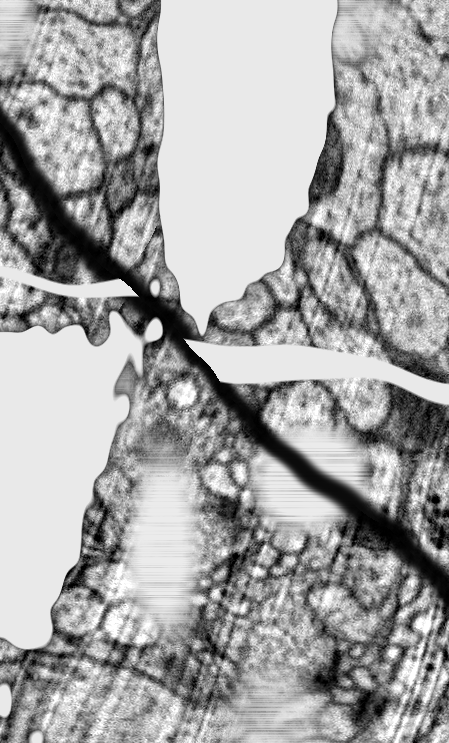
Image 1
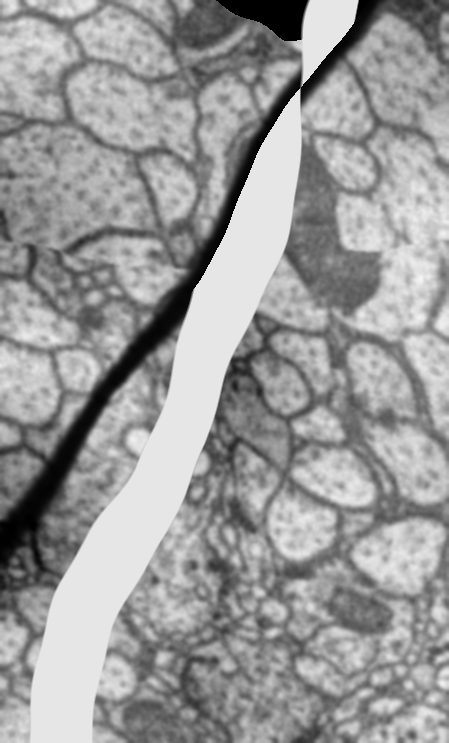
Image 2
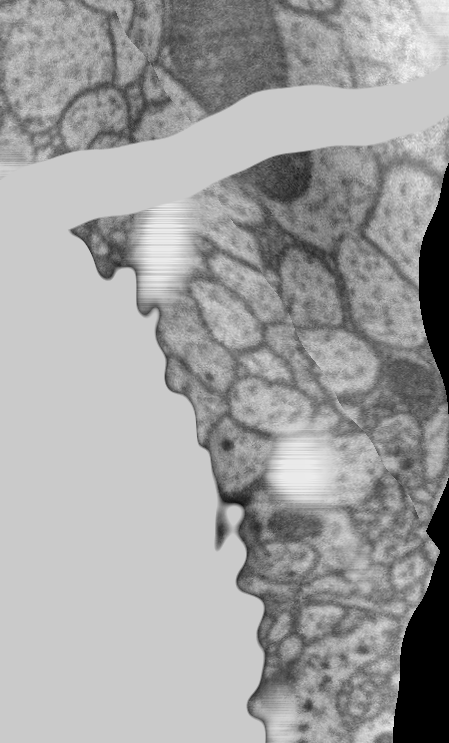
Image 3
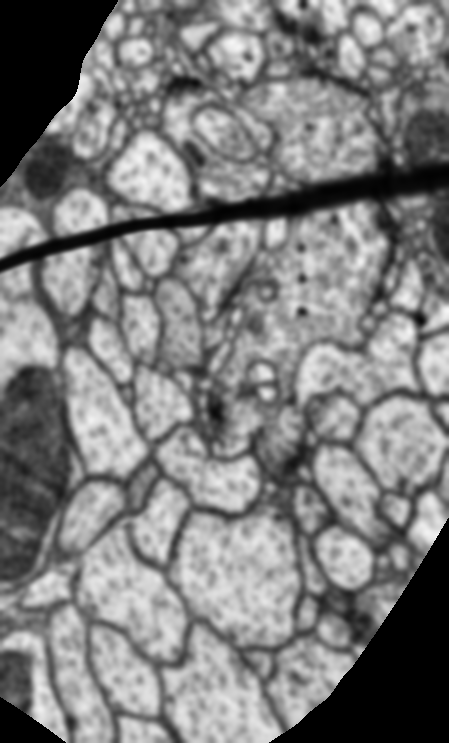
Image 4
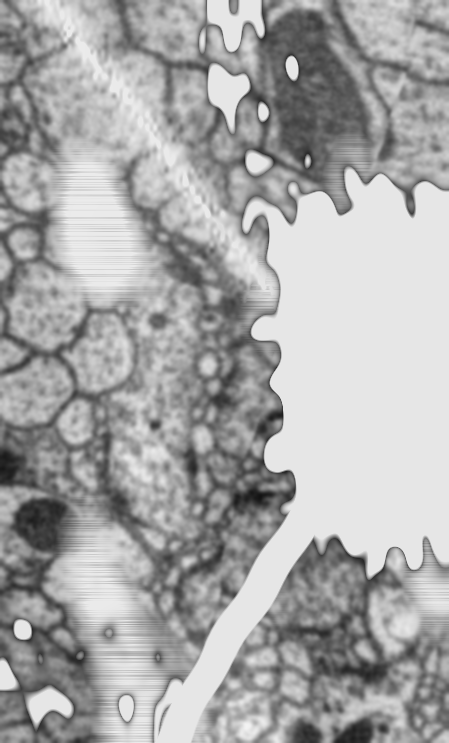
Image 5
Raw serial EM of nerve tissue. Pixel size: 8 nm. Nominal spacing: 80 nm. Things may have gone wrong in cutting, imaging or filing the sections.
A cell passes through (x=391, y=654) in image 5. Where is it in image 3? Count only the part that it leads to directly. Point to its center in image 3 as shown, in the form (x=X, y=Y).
(x=314, y=622)

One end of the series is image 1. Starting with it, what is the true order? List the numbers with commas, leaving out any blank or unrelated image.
1, 2, 3, 4, 5

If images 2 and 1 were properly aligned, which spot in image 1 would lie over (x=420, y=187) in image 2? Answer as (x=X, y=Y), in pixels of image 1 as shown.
(x=406, y=67)

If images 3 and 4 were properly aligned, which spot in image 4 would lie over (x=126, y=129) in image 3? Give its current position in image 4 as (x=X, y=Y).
(x=156, y=478)

